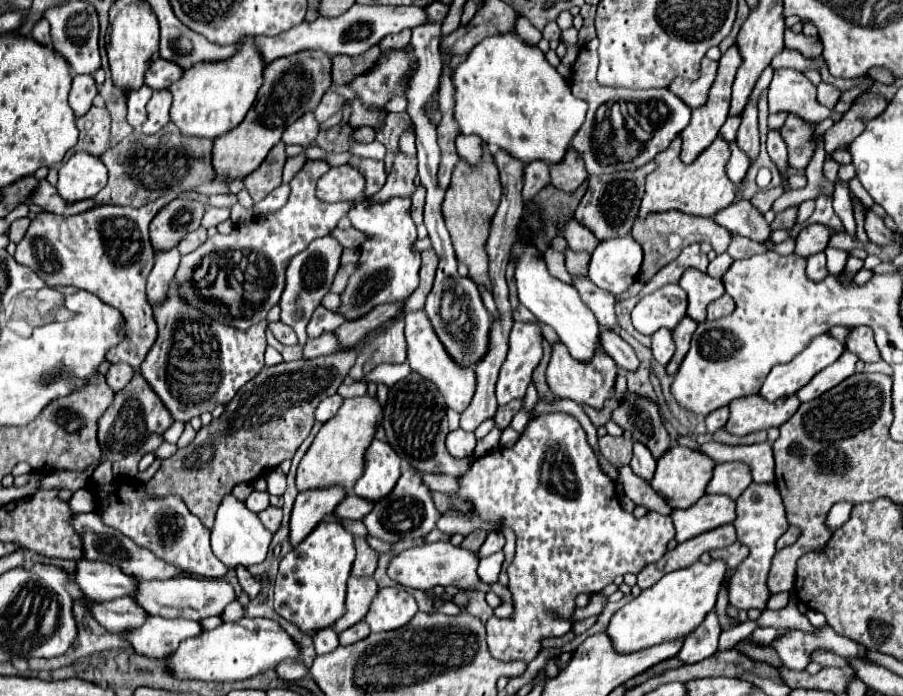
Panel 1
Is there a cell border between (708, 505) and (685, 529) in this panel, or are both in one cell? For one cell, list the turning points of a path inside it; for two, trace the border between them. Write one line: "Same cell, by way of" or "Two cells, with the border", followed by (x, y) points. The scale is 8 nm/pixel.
Same cell, by way of (700, 520)

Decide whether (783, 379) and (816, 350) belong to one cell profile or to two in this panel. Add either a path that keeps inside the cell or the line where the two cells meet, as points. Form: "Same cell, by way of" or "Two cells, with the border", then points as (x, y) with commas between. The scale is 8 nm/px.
Same cell, by way of (802, 368)

